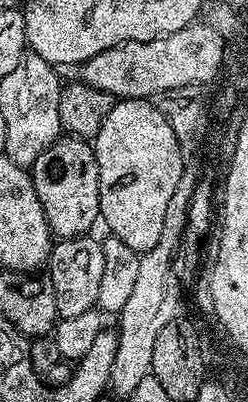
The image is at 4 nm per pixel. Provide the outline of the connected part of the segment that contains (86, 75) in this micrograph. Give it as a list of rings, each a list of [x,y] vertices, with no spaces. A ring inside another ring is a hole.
[[[197,20],[178,32],[154,41],[124,41],[114,48],[104,49],[79,67],[79,81],[90,88],[98,88],[111,94],[113,99],[146,98],[155,99],[156,95],[182,88],[199,87],[199,82],[214,83],[213,71],[217,62],[226,57],[224,38],[219,30],[203,20]]]

